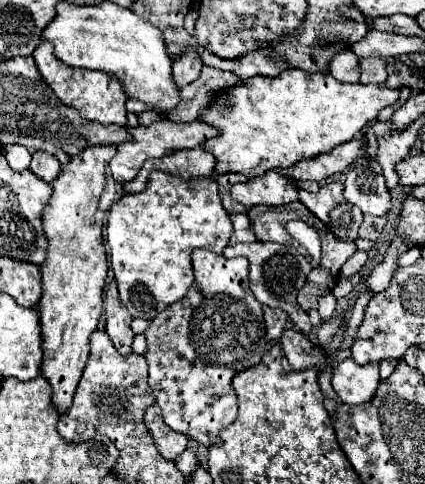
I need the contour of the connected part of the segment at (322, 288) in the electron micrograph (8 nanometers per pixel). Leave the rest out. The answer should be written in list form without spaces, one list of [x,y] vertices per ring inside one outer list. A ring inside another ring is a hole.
[[[328,229],[320,231],[322,241],[322,259],[316,269],[312,269],[310,277],[306,279],[304,287],[298,293],[298,305],[304,311],[316,309],[318,299],[334,289],[334,285],[340,279],[340,267],[346,263],[346,259],[356,251],[356,245],[350,241],[336,241]]]

